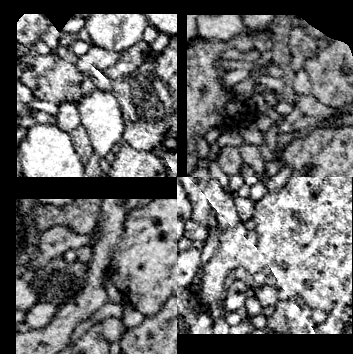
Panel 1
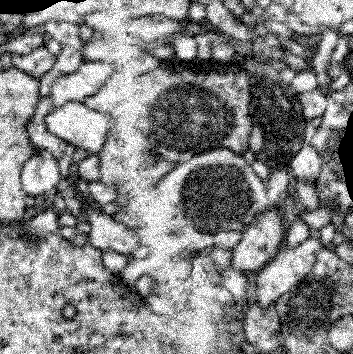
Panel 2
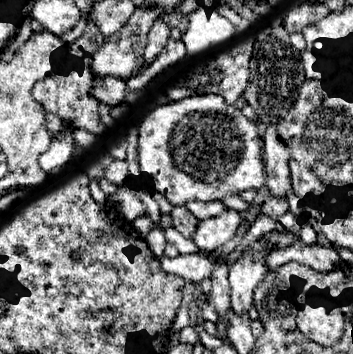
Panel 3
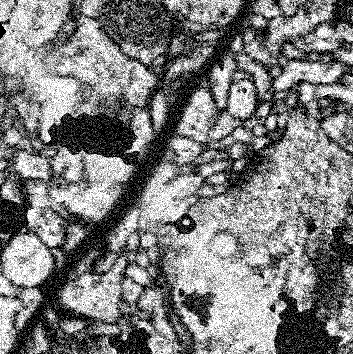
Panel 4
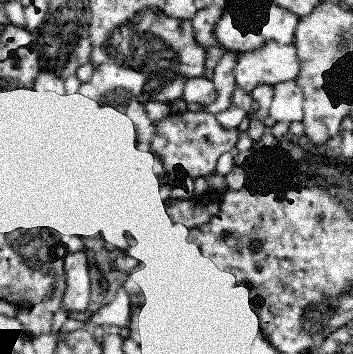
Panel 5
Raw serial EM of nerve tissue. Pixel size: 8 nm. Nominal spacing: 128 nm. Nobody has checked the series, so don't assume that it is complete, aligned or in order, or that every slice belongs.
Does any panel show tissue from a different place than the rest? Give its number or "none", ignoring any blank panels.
none

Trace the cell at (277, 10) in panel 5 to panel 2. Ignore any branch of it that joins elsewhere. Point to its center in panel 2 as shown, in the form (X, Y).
(77, 87)

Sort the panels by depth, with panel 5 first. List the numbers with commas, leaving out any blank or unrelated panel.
5, 2, 3, 4, 1

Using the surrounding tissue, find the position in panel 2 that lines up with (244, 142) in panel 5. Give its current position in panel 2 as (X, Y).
(85, 207)

